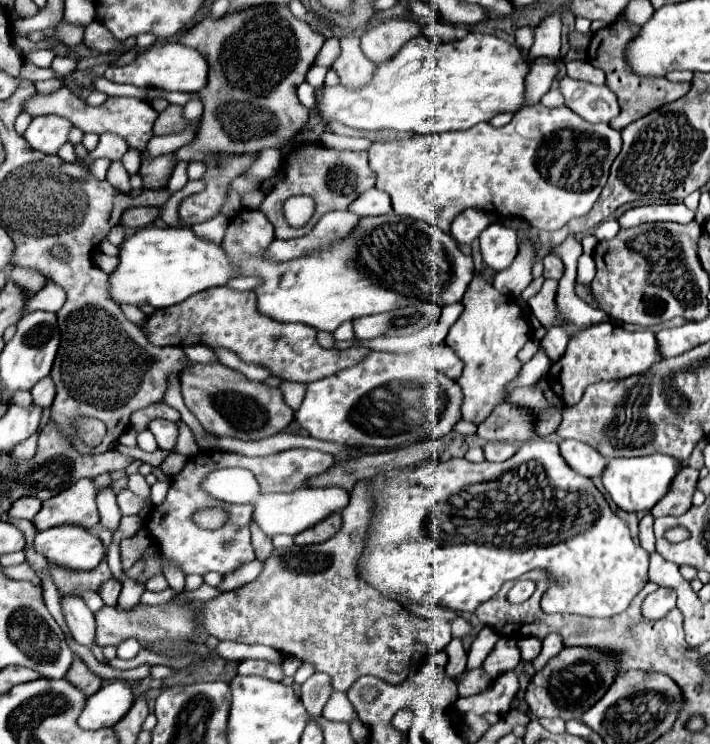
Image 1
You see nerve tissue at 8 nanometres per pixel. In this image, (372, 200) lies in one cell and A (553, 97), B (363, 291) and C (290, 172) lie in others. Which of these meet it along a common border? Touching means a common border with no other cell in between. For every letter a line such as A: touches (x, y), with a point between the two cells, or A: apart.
A: apart
B: touches (376, 215)
C: touches (359, 195)

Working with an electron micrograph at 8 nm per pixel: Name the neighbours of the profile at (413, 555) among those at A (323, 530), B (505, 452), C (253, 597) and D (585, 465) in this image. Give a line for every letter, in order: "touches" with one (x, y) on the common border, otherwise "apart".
A: apart
B: touches (503, 460)
C: touches (378, 590)
D: touches (587, 476)

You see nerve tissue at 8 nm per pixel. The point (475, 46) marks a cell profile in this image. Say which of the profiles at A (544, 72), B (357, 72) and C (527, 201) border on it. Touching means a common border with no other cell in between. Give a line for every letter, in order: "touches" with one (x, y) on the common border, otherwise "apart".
A: touches (526, 83)
B: touches (362, 86)
C: touches (468, 128)

